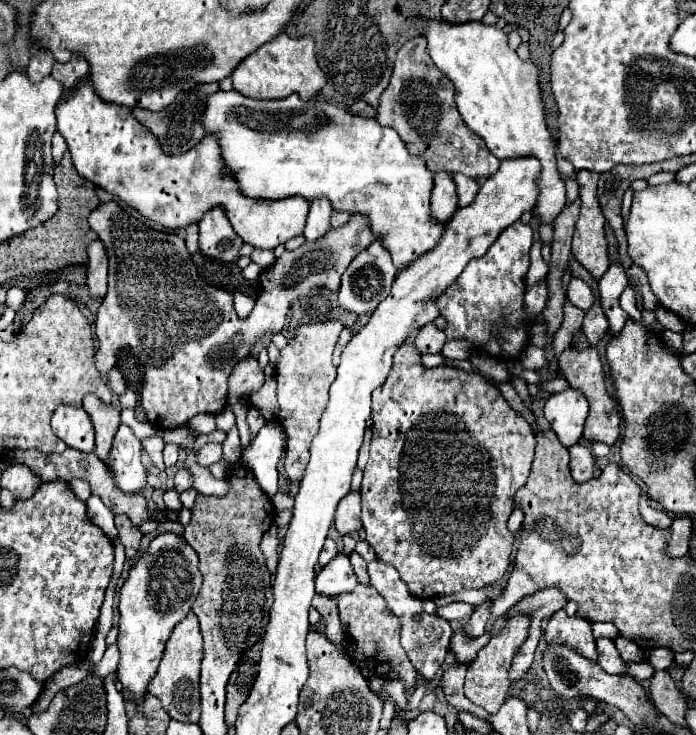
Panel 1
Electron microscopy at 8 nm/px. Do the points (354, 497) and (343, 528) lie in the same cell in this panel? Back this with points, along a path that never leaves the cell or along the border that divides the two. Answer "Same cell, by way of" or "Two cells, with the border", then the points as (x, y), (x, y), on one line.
Same cell, by way of (350, 513)

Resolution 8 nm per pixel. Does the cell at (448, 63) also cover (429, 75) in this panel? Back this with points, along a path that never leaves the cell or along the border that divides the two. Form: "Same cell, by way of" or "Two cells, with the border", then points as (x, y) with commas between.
Two cells, with the border (420, 36), (426, 39), (427, 49), (434, 64), (452, 81), (455, 88), (455, 103), (463, 119)

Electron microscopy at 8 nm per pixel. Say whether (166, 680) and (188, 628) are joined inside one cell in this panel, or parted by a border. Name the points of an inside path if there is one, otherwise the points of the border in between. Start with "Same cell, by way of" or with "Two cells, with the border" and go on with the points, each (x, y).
Same cell, by way of (183, 633)

